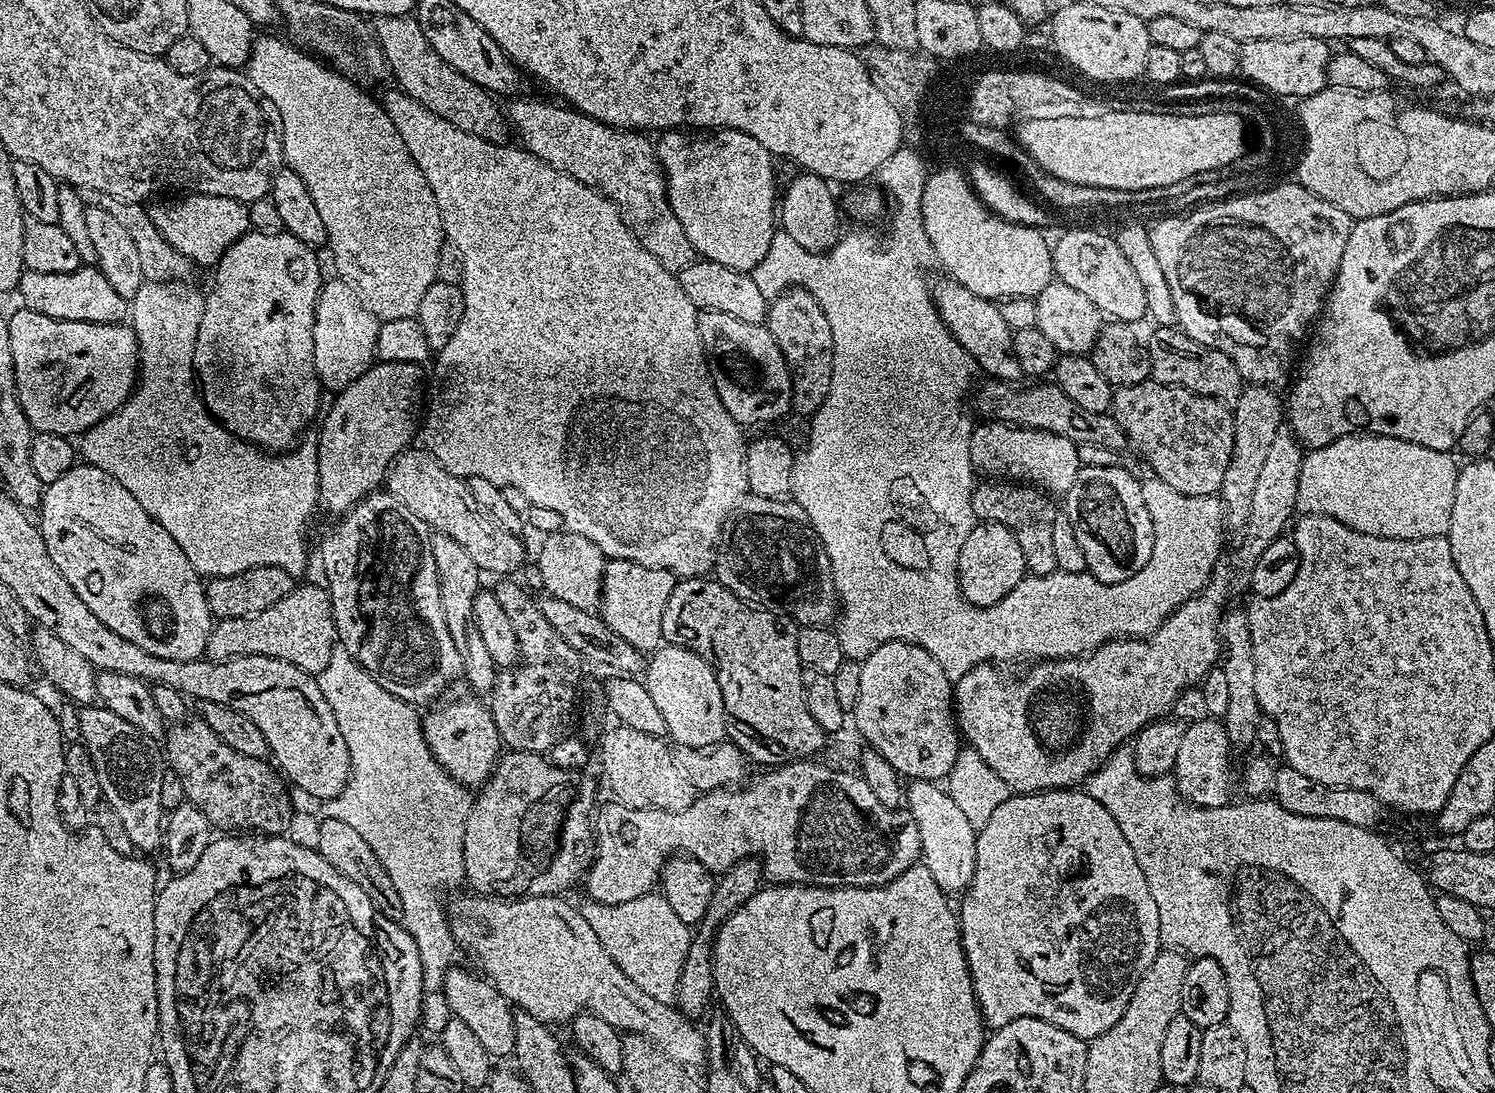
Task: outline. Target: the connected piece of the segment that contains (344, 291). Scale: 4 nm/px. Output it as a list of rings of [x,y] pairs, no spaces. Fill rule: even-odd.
[[[335,278],[320,289],[320,298],[316,304],[314,360],[316,375],[320,377],[321,385],[328,388],[332,394],[339,394],[346,386],[353,384],[358,377],[366,374],[377,359],[376,339],[379,336],[381,321],[374,315],[360,298],[360,293],[343,278]]]

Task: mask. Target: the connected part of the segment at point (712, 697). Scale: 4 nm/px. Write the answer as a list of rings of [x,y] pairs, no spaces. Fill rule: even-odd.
[[[661,646],[651,653],[652,661],[648,664],[646,683],[650,690],[650,698],[654,698],[658,710],[662,710],[662,718],[666,718],[668,736],[676,739],[681,749],[711,748],[723,741],[726,736],[726,717],[722,690],[716,681],[715,667],[699,652],[691,652],[689,648]]]

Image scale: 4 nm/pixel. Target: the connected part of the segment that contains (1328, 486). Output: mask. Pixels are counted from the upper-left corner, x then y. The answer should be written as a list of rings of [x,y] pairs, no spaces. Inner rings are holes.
[[[1343,436],[1326,446],[1311,449],[1305,455],[1298,482],[1299,511],[1309,512],[1313,518],[1329,516],[1359,532],[1395,540],[1417,540],[1427,536],[1445,535],[1450,526],[1458,471],[1458,464],[1452,458],[1452,452],[1430,450],[1426,446],[1389,436]]]

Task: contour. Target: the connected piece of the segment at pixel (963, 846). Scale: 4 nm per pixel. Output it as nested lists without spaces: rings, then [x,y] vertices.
[[[914,780],[906,788],[906,811],[913,822],[918,826],[918,838],[920,839],[920,860],[930,870],[932,880],[945,894],[957,892],[963,893],[972,880],[974,866],[976,865],[976,833],[970,822],[966,822],[966,814],[958,810],[954,798],[950,798],[947,791],[939,783],[930,780]]]

